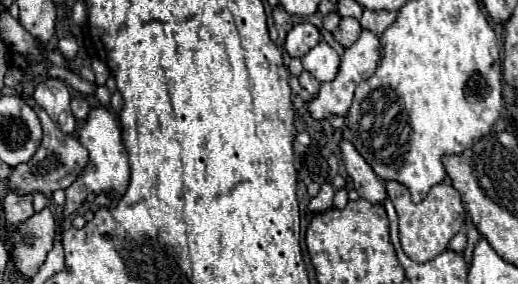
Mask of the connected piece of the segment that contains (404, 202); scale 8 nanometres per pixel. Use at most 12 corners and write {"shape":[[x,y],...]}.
{"shape":[[387,181],[403,251],[425,263],[449,247],[465,207],[449,183],[421,203]]}

